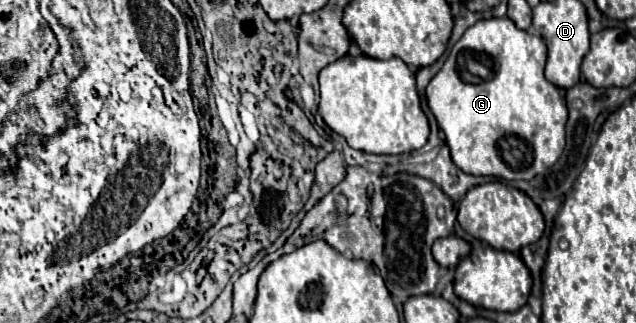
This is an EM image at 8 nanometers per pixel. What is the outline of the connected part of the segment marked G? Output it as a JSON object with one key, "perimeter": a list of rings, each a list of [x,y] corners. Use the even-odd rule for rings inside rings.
{"perimeter":[[[508,17],[482,19],[476,21],[470,29],[466,29],[460,41],[452,47],[438,75],[426,87],[426,103],[446,135],[446,145],[450,147],[452,161],[454,165],[458,165],[458,169],[470,175],[488,175],[506,181],[514,181],[514,179],[528,181],[544,173],[548,167],[552,167],[558,161],[564,149],[564,127],[568,119],[568,109],[560,91],[546,81],[544,65],[546,65],[544,41],[536,35],[530,35],[528,31],[518,29],[514,21],[510,21]],[[456,51],[476,51],[496,59],[498,65],[492,79],[480,83],[462,81],[456,69]]]}

